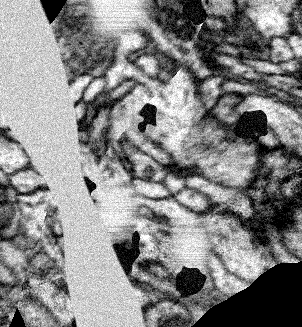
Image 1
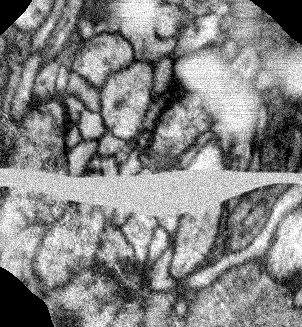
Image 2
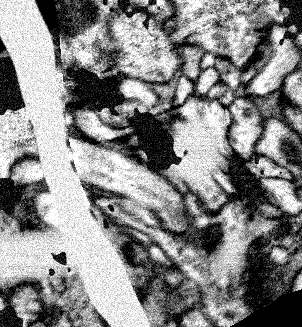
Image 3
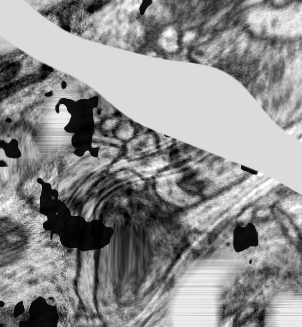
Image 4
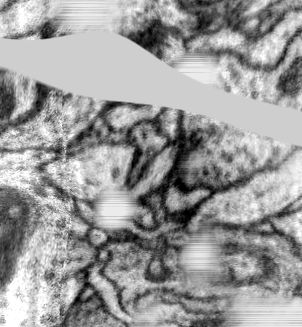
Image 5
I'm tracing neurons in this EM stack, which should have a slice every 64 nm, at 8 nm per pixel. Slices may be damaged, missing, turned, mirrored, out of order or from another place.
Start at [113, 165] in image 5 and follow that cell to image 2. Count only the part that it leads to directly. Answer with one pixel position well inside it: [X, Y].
[74, 240]

